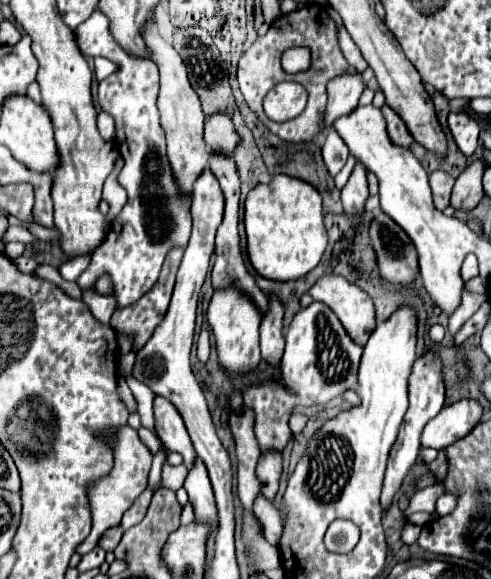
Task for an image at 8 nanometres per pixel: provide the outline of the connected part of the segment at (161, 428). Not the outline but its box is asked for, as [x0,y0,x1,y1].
[153,395,195,469]

